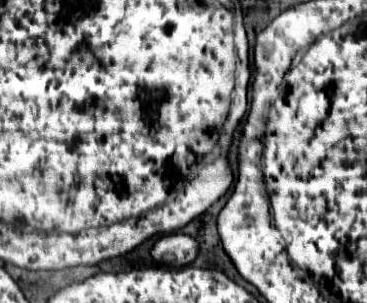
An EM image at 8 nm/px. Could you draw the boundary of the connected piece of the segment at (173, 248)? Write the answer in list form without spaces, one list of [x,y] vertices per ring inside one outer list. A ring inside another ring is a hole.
[[[165,235],[151,247],[151,257],[163,265],[187,265],[197,255],[197,241],[189,235]]]

